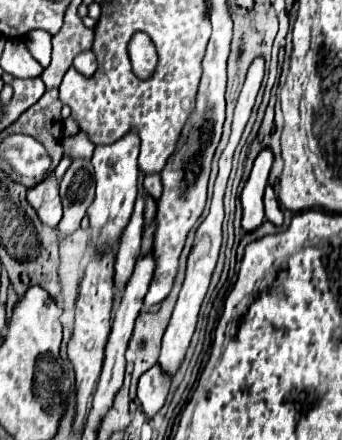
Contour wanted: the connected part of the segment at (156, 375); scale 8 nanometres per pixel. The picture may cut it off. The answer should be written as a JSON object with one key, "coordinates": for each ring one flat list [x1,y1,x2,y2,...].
{"coordinates":[[159,364,149,368,139,378,137,398,139,398,139,404,147,418,153,418,155,412,165,404,169,386,171,386,171,382,167,382,167,378,163,378,163,370,159,370]]}

